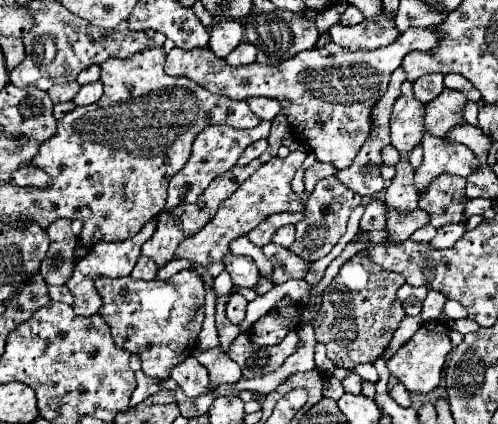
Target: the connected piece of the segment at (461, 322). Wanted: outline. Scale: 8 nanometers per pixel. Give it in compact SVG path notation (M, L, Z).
M458 319L454 325L452 325L452 329L456 329L458 333L462 333L462 335L466 335L466 333L472 333L472 331L478 331L480 329L480 325L476 323L476 321L472 321L472 319Z

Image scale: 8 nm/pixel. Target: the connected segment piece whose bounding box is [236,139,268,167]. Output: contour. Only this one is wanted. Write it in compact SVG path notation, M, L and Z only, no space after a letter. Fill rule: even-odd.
M260 139L260 141L256 141L256 143L252 143L242 155L240 155L240 161L236 163L238 167L244 167L246 163L250 163L250 161L257 159L268 149L268 143L264 141L264 139Z

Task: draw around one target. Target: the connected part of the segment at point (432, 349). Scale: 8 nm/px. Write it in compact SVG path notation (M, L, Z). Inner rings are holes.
M428 321L422 323L420 329L414 333L414 337L402 345L388 361L390 373L410 391L410 393L428 393L440 383L440 373L446 361L446 355L452 349L452 341L448 337L448 327L442 321Z

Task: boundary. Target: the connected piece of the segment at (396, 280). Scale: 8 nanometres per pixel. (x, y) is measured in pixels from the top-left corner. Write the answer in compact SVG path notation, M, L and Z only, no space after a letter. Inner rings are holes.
M350 259L342 265L340 273L330 281L330 285L322 293L322 307L312 321L316 329L316 341L326 347L328 359L342 369L354 369L360 363L374 363L392 341L394 331L400 321L406 317L396 291L406 281L400 273L392 273L386 269L376 269L372 261L366 267Z

